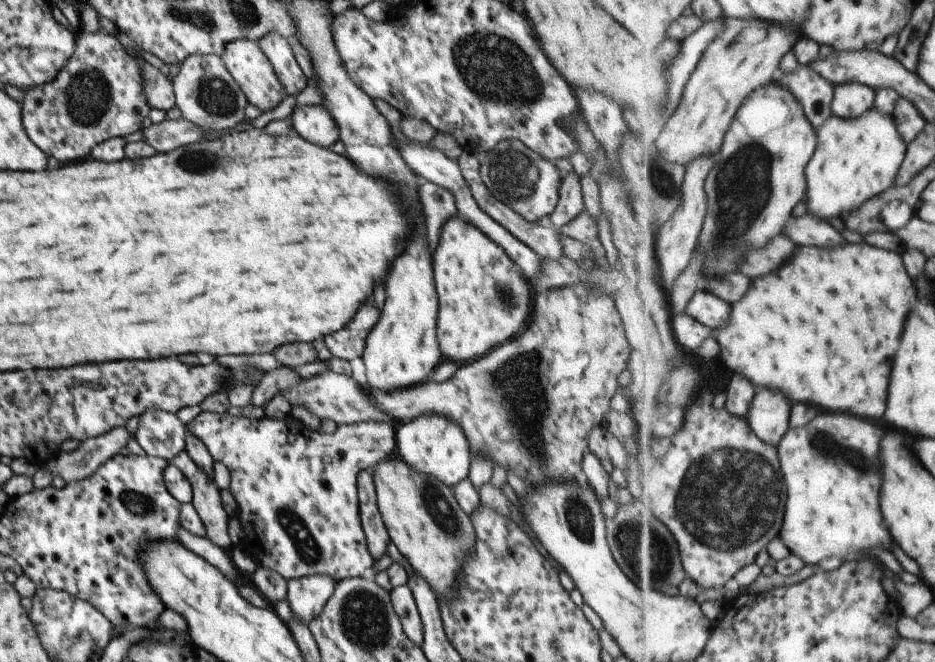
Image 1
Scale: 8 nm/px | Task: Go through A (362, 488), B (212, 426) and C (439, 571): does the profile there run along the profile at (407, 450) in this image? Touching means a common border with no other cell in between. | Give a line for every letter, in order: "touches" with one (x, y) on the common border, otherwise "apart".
A: apart
B: touches (394, 440)
C: touches (420, 471)

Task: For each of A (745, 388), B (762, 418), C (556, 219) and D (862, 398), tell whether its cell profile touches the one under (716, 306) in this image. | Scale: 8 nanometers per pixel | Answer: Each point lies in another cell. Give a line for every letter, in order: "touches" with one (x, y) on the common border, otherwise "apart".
A: apart
B: apart
C: apart
D: touches (728, 319)

